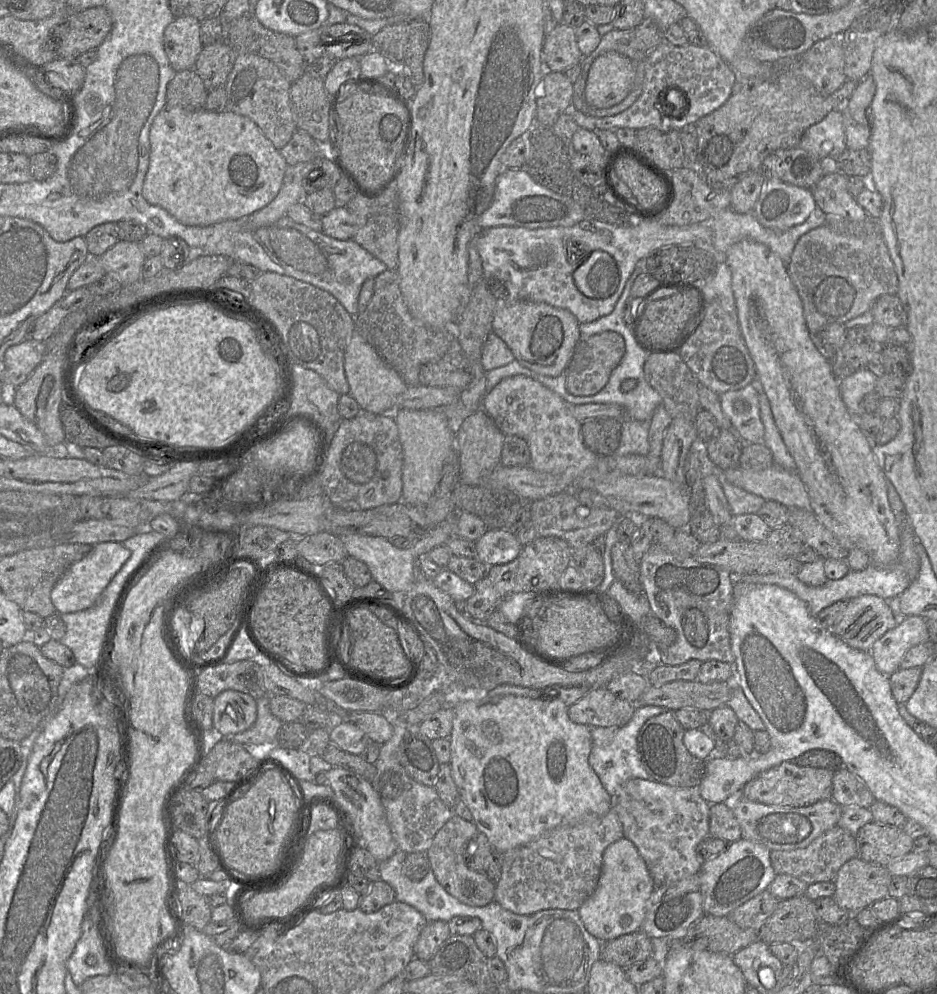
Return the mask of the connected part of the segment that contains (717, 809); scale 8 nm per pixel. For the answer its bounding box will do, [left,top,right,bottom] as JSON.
[709,802,742,844]

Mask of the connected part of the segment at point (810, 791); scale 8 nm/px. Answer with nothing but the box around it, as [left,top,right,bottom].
[741,761,834,807]

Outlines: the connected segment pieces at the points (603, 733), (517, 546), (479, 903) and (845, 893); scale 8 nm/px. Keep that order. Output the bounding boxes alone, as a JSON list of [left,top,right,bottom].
[[589,704,665,798],[475,529,524,566],[427,814,496,907],[833,857,892,914]]

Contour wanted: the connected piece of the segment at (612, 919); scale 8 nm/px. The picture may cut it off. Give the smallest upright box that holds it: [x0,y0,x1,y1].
[579,837,654,942]

